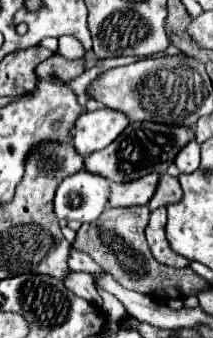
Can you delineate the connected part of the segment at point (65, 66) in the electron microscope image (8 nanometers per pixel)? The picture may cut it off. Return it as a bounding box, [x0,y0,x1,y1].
[36,55,84,79]

